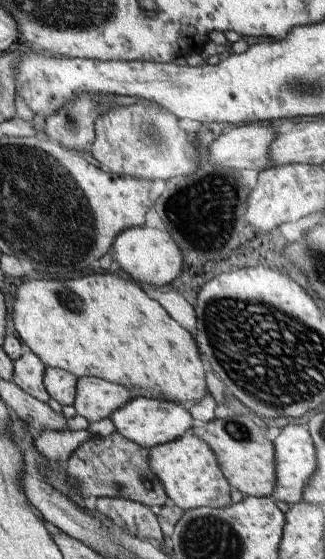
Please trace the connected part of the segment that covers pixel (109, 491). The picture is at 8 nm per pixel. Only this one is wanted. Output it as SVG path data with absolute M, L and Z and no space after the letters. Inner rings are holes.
M120 432L109 436L91 436L84 440L69 457L65 472L69 479L78 483L80 496L129 499L145 506L164 507L169 497L158 476L149 468L149 449L127 440Z

